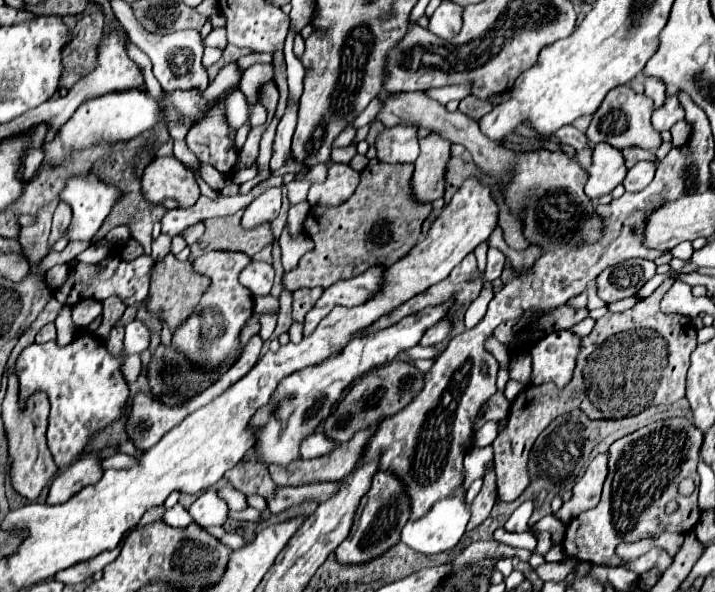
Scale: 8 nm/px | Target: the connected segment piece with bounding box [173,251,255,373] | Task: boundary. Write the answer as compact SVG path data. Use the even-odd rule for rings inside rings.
M209 251L193 261L197 273L211 277L211 287L201 297L195 313L173 333L173 347L191 361L205 359L205 371L215 373L233 353L239 351L239 335L253 315L253 295L239 283L239 275L253 259L243 251Z

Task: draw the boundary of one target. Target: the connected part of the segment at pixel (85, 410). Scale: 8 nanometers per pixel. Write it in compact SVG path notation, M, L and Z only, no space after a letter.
M135 319L129 325L125 325L125 339L123 339L123 351L119 357L113 357L103 339L89 331L79 331L75 339L67 345L59 345L57 339L47 341L47 343L31 343L27 345L17 361L15 361L15 373L19 379L19 403L25 405L27 399L31 399L35 393L43 391L49 397L51 403L51 415L49 415L49 427L47 427L47 447L57 463L57 467L67 467L71 461L75 461L95 439L95 435L103 429L107 429L113 421L125 415L127 401L129 401L129 385L121 373L121 365L125 357L143 353L149 347L149 329L145 327L143 321Z

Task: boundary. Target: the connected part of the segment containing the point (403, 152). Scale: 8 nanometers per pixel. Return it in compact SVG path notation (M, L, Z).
M391 127L385 129L377 141L377 159L385 163L413 163L419 155L417 129L413 127Z

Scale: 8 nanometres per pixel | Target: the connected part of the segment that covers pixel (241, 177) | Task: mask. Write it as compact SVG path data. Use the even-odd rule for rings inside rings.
M254 163L252 167L246 168L242 171L236 172L233 175L233 182L240 185L251 179L253 179L257 175L257 165ZM236 180L236 181L235 181Z

